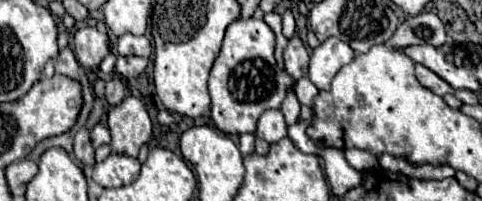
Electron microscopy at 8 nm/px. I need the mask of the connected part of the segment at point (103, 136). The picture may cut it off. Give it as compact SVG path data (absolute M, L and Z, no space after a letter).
M97 124L93 130L91 130L91 142L93 142L93 148L99 148L101 144L109 144L111 142L111 136L109 136L109 130L101 124Z

